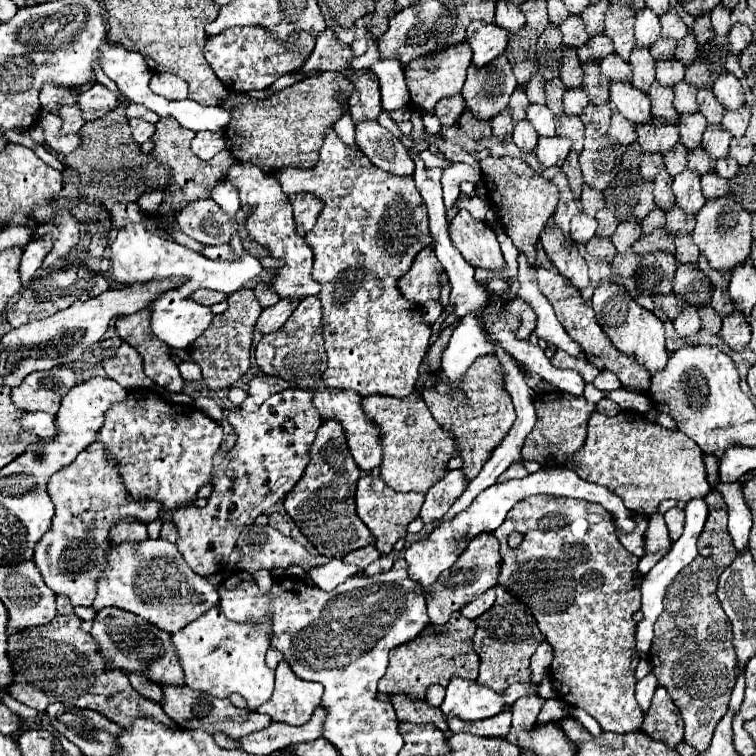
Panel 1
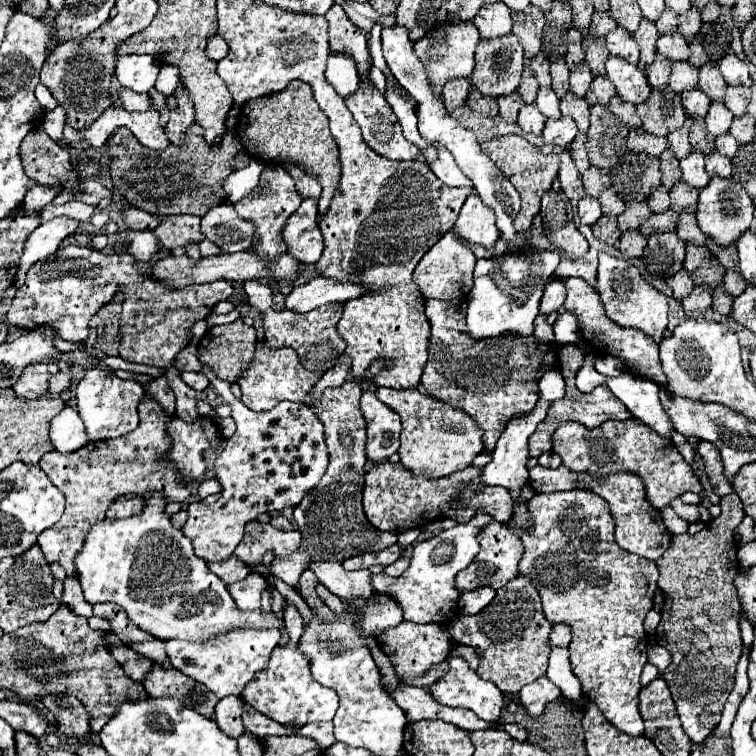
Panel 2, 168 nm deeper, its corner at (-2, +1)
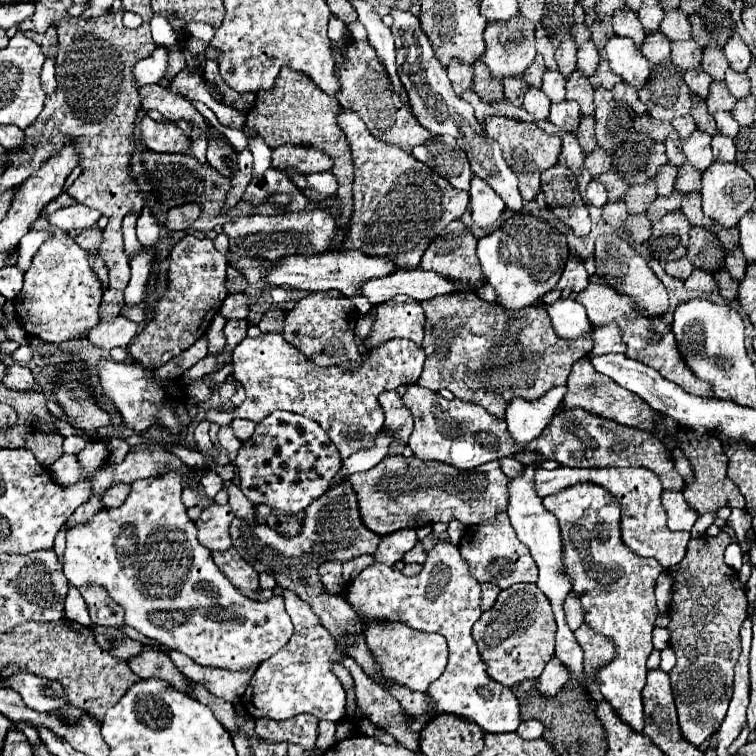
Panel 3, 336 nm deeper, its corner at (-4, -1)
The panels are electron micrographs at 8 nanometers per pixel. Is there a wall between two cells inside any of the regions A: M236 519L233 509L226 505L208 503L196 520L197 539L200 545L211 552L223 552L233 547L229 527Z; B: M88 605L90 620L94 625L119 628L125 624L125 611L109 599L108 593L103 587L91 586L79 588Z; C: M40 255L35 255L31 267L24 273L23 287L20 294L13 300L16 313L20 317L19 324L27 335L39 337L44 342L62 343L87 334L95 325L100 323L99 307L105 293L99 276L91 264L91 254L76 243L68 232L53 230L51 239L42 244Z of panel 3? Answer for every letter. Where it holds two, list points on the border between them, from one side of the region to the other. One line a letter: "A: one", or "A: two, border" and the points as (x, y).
A: one
B: one
C: one

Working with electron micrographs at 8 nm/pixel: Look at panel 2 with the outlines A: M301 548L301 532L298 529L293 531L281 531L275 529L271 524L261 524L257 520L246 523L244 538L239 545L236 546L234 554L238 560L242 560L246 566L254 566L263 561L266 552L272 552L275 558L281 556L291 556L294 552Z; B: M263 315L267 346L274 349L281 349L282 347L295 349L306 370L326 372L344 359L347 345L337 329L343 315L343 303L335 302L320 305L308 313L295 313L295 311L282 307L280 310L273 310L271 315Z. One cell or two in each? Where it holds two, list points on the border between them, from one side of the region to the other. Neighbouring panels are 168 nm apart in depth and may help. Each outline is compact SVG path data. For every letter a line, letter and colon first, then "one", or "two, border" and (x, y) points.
A: one
B: one

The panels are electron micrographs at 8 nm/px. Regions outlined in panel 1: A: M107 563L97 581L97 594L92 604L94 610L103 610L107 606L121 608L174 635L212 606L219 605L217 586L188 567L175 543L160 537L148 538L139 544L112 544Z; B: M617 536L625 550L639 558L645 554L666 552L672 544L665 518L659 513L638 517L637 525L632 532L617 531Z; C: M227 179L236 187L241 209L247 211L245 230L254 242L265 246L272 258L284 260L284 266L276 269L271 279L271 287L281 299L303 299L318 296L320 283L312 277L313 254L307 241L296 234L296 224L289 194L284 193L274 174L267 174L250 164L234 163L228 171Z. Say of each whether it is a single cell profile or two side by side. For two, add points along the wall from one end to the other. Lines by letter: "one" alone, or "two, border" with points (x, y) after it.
A: one
B: two, border (647, 516), (647, 526), (643, 531), (642, 546), (645, 553)
C: one

